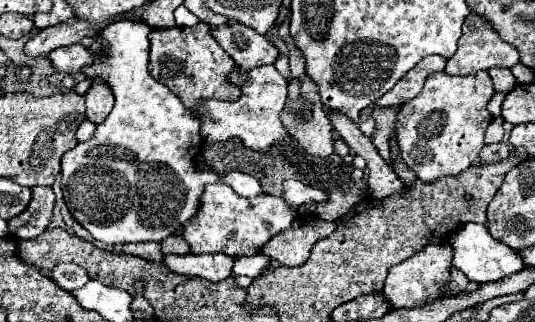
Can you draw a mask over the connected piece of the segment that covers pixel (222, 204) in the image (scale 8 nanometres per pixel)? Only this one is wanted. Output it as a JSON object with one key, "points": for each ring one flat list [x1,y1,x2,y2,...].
{"points":[[215,182,205,188,201,208,197,216,183,226,183,236,187,238,193,254,221,252,231,258,253,256,261,252,261,248,269,242,269,238,287,230,295,218,297,212,291,210,287,202,279,196,261,194,253,198,243,198,235,194,231,186]]}

